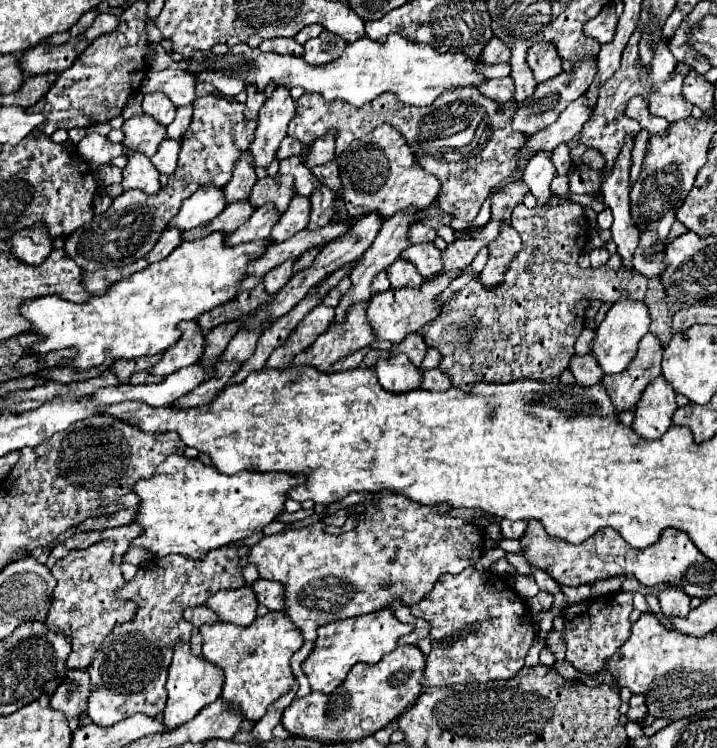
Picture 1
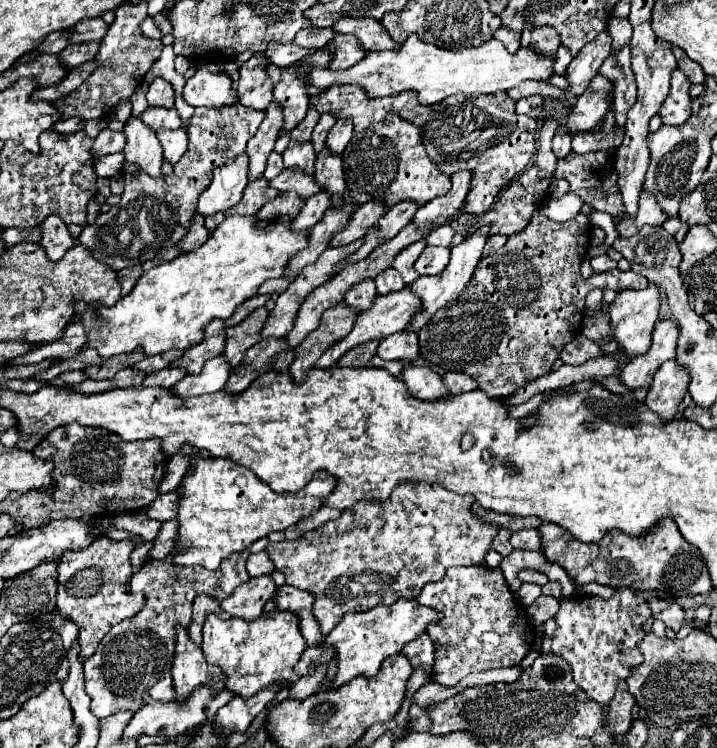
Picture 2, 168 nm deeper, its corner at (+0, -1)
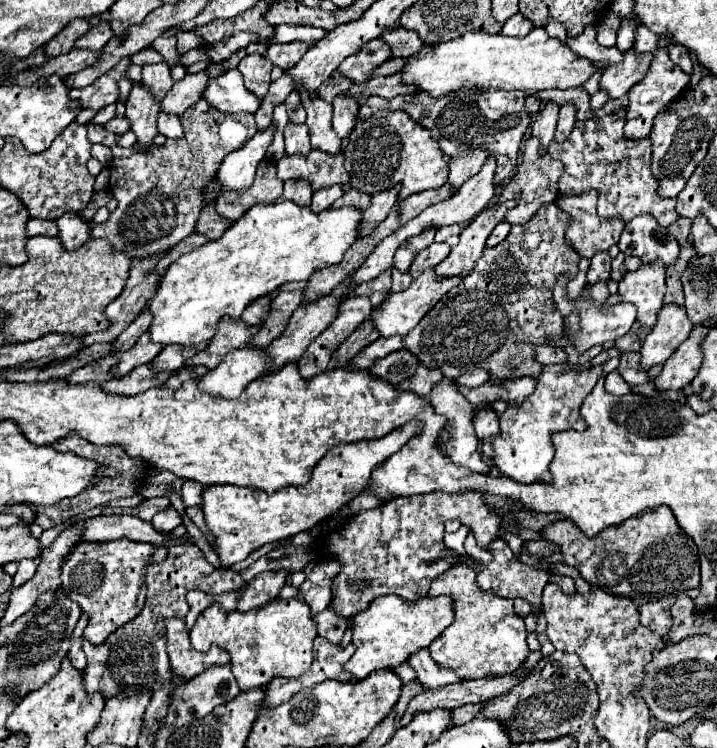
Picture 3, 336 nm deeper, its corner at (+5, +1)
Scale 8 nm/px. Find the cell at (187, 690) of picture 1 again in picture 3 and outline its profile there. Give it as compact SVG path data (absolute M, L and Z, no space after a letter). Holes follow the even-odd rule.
M167 618L167 652L171 658L171 670L181 680L191 680L201 670L209 668L219 656L211 652L197 652L189 642L189 632L185 622L179 618Z

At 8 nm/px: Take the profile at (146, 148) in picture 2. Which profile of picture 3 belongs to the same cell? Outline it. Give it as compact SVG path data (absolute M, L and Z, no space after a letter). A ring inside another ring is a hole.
M133 84L133 90L125 102L125 118L131 122L131 130L137 136L137 148L141 152L149 152L153 138L159 134L155 120L159 114L159 104L151 98L143 84Z

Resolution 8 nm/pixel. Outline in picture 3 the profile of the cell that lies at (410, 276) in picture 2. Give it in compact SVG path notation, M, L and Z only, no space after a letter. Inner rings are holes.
M429 228L429 230L421 232L419 236L409 238L409 240L395 252L395 262L393 262L393 266L395 266L397 270L401 270L401 272L409 272L409 266L411 266L413 258L433 242L433 236L435 236L435 228Z

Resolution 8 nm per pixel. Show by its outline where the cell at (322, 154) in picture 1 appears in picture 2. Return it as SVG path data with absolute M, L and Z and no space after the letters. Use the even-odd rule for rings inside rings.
M338 120L332 130L328 132L328 138L326 138L326 144L330 150L336 150L338 154L346 148L346 144L350 142L352 138L352 128L354 124L350 120Z

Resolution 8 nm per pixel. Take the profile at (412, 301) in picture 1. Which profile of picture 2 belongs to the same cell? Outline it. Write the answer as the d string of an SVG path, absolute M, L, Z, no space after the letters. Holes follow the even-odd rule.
M482 226L480 230L476 230L474 234L470 234L468 238L464 238L462 244L452 246L452 258L450 258L448 266L446 266L440 274L436 274L436 276L420 276L420 278L412 284L412 290L414 290L414 292L422 298L422 302L424 302L424 310L420 310L420 312L414 316L414 322L410 324L410 328L408 328L406 332L418 332L418 330L428 322L428 318L436 314L436 310L440 310L446 302L458 298L458 294L460 294L460 292L464 290L464 286L470 282L470 278L472 278L472 274L474 274L474 270L476 270L476 266L478 266L478 262L480 262L480 258L482 258L482 248L484 248L484 244L486 244L486 240L488 240L488 236L490 236L488 232L490 232L488 226Z

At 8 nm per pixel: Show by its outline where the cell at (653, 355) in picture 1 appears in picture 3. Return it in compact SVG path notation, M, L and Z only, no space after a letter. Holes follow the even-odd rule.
M667 304L657 314L657 324L645 336L641 344L641 370L663 364L681 342L687 340L693 324L687 318L685 308Z

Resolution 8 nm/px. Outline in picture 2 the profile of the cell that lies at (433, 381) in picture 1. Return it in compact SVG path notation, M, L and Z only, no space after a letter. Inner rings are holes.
M448 372L442 380L452 390L452 394L472 392L472 390L478 388L478 382L474 382L474 378L470 378L468 374L462 374L462 372Z

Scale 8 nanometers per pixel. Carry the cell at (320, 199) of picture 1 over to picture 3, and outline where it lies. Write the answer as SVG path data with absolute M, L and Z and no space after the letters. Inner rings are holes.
M301 92L301 102L307 110L307 126L311 136L311 148L327 154L341 152L341 138L331 128L331 104L317 98L317 94Z

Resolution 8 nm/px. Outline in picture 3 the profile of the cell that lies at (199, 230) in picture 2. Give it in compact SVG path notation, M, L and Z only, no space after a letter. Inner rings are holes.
M209 202L209 204L205 204L205 208L201 210L201 216L199 216L197 226L195 226L195 234L205 236L207 240L217 240L229 226L231 226L231 222L229 222L229 220L223 220L223 218L215 212L213 202Z

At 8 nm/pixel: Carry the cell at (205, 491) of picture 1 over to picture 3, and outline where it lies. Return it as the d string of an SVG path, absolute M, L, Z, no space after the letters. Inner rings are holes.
M407 422L383 438L331 448L327 456L315 464L311 480L305 486L287 486L271 496L263 490L241 488L233 484L213 484L203 488L199 506L205 516L205 526L215 538L213 550L219 556L221 566L229 568L235 562L245 560L249 552L257 550L259 546L291 538L331 516L335 510L355 498L371 482L371 470L397 452L397 448L417 434L419 428L421 426L417 422Z

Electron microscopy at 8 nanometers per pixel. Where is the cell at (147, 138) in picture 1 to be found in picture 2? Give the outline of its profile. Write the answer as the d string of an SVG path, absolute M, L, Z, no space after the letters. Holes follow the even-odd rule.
M148 108L140 118L152 130L158 130L158 128L180 128L182 126L182 118L176 112L176 108Z

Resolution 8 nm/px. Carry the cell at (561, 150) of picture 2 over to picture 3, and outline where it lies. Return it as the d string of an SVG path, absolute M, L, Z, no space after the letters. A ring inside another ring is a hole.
M569 104L561 106L557 130L555 130L555 140L563 142L569 136L569 132L573 130L573 124L575 124L575 106L569 106Z

